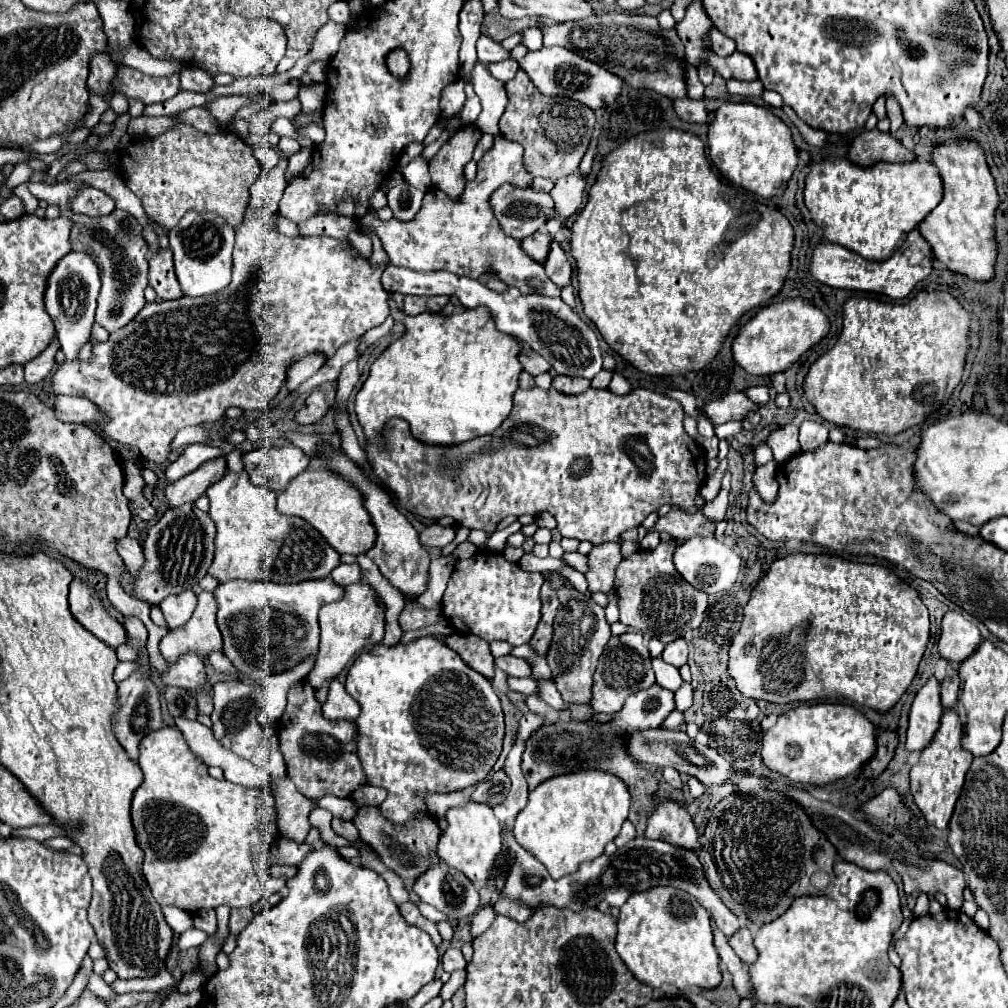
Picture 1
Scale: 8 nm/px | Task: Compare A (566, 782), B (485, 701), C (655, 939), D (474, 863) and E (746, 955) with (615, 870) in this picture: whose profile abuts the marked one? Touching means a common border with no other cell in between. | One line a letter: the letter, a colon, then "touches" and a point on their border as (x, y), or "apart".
A: touches (544, 865)
B: apart
C: touches (677, 889)
D: touches (501, 836)
E: touches (735, 931)

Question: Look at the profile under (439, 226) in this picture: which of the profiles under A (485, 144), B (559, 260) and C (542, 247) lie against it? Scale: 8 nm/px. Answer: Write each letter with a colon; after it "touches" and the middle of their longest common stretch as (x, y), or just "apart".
A: touches (488, 149)
B: touches (550, 278)
C: touches (528, 254)

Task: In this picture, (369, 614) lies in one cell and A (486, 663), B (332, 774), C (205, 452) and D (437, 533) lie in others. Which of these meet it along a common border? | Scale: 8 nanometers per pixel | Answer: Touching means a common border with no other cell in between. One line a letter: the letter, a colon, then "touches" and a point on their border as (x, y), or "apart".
A: apart
B: touches (309, 683)
C: apart
D: apart

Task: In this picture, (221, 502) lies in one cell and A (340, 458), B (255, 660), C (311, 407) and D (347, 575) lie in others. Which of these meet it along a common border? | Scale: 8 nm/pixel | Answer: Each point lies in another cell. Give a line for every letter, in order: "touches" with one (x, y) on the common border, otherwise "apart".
A: apart
B: touches (277, 582)
C: apart
D: touches (334, 568)

